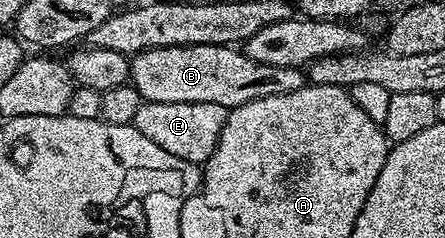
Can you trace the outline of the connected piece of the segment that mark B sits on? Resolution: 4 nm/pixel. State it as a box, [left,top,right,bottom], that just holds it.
[129,44,308,108]

